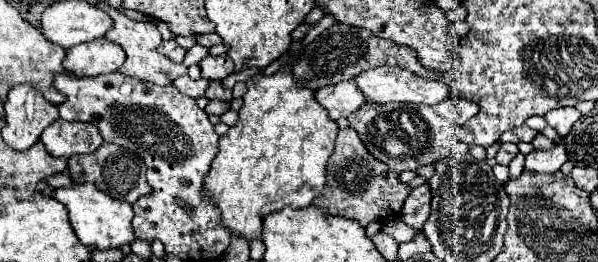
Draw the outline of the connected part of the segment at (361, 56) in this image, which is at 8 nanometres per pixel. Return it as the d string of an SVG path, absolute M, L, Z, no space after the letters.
M333 24L329 30L325 30L315 42L311 42L305 48L305 54L301 56L299 64L293 66L293 70L295 70L297 80L303 80L309 88L319 90L327 84L351 80L351 78L359 76L359 72L365 72L365 70L371 70L377 66L401 66L425 79L439 80L442 78L438 72L425 70L419 64L419 60L411 48L397 46L391 40L371 36L371 32L367 32L363 28L347 26L347 24Z

